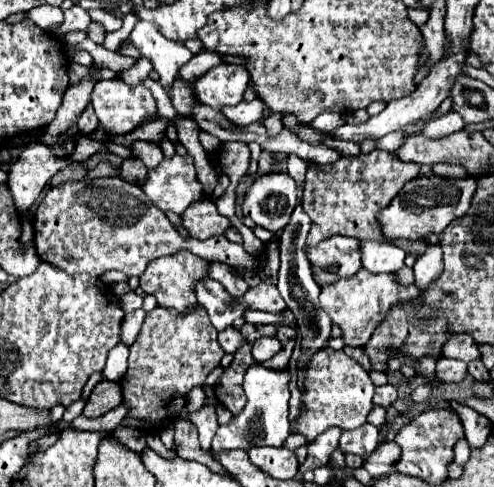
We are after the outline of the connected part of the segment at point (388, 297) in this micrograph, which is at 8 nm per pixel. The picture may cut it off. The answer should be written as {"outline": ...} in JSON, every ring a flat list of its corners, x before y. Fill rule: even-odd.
{"outline":[[361,269,357,275,351,279,341,279,333,285,327,285,321,289,321,307,327,311,327,315,333,319,335,325,341,327,343,331,343,341,345,345,351,347,365,347,365,343,371,339,375,327,385,319,387,311,401,303,401,301,411,301,419,295,417,285,399,285,395,283,393,275,373,275,365,269]]}

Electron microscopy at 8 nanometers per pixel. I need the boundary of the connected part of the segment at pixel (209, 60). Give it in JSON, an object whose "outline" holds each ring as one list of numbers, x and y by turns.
{"outline":[[201,51,197,53,191,61,187,61,181,69,179,69,179,77,181,79,197,79,199,75,203,75,209,67,223,63,223,57,219,53,209,53,209,51]]}

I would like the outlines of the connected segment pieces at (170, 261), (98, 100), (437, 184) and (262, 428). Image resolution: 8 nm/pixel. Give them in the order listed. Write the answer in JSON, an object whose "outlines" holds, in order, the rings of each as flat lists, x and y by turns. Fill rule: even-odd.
{"outlines":[[[179,251,179,253,151,261,147,265,147,271,143,275,139,275,139,287,147,295,153,295,157,299,159,307,187,313,187,311,193,311,195,307,199,307,199,301,195,297,195,283,203,277,209,277,209,269,211,269,211,261,199,259,197,255,193,255,189,251]],[[121,79,101,80,95,85,90,99,93,109,95,109,95,115,99,119,99,127,109,137,131,133,133,129,141,127,143,123,149,123,151,115,157,115,155,97,143,83,131,87,131,85,123,83]],[[423,173,407,181,403,191,399,191,399,195,379,213,379,225,383,227,383,235,387,237,387,241,397,241,397,239,423,241,431,233,441,235,451,221,461,219,467,213,473,193,475,193,473,177,447,179,435,173]],[[255,363,247,369,243,391,247,395,247,405,241,413,233,415,233,421,227,425,221,425,213,437,211,451,231,451,231,449,245,449,251,447,281,447,283,441,289,437,289,383,291,383,291,371,273,371,267,369,261,363]]]}

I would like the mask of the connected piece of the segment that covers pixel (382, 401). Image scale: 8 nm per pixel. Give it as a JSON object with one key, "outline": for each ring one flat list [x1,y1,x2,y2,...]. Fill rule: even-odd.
{"outline":[[383,385,383,387,377,387,375,389,375,397,373,397,373,405,379,405,379,407,391,407,393,401,397,399,397,389,393,385]]}

